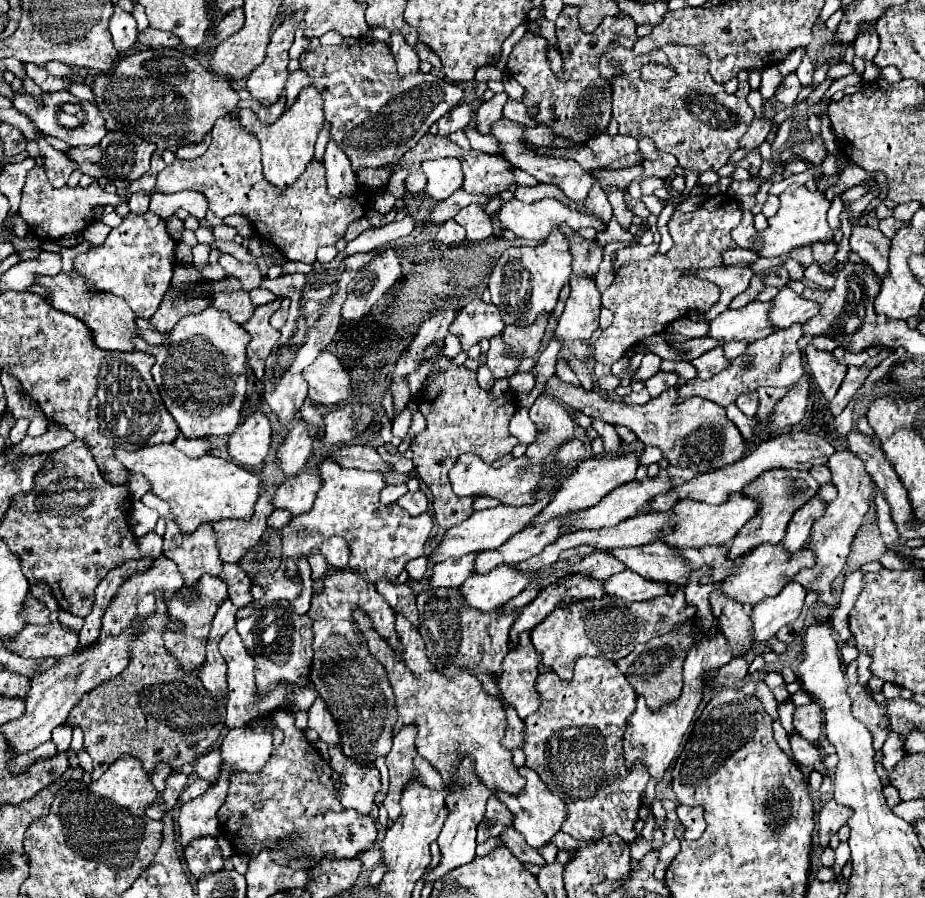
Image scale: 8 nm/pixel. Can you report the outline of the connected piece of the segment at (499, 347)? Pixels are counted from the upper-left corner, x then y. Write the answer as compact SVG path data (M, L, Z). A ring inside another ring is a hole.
M500 337L490 339L490 349L486 353L486 367L492 371L494 379L510 379L520 363L520 359L512 359L510 355L504 355L506 343Z

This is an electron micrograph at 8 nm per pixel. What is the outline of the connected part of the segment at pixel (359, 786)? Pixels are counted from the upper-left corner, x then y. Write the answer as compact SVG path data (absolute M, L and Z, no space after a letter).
M340 745L332 747L328 755L330 755L330 767L340 775L336 789L344 809L354 809L358 811L358 815L370 815L376 793L380 791L378 769L374 765L364 767L354 763L342 753Z

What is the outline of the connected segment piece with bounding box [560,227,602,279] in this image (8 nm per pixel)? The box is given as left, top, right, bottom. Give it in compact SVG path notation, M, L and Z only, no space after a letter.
M562 227L560 231L566 233L570 241L570 253L574 257L572 263L574 275L584 275L586 279L594 279L598 273L598 265L602 263L602 247L596 245L596 241L588 241L574 235L574 231L568 227Z

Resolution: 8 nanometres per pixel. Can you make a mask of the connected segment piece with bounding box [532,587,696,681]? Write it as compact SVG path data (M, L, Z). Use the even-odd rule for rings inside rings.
M678 587L672 595L630 603L624 607L612 607L610 613L606 611L606 605L606 599L570 603L566 609L556 609L532 631L532 645L542 655L542 663L550 665L554 673L560 675L560 679L572 679L574 663L584 655L606 659L626 657L636 645L670 633L676 623L684 623L684 619L692 619L692 615L696 613L696 609L684 601L682 587ZM592 607L600 607L600 613L590 613L588 609Z

